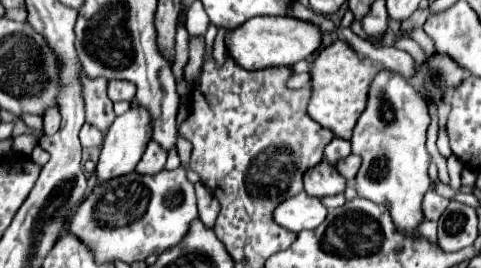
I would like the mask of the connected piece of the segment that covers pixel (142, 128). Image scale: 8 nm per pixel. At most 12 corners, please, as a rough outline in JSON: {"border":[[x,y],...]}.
{"border":[[148,108],[118,116],[104,136],[98,182],[132,172],[152,140]]}

